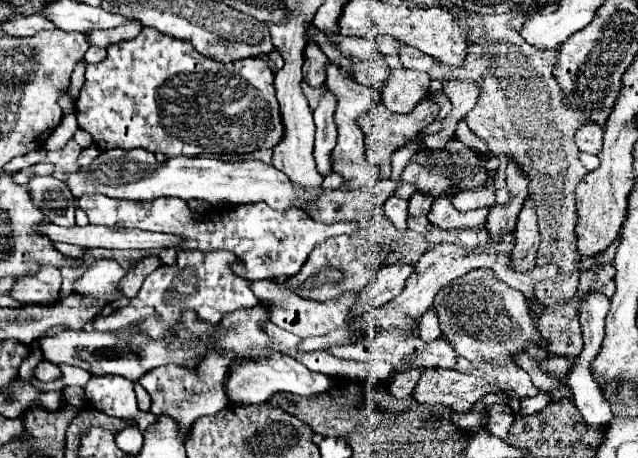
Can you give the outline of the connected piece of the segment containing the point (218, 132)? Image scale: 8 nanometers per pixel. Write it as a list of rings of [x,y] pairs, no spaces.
[[[144,28],[136,38],[132,40],[122,40],[118,44],[110,44],[106,48],[108,56],[94,64],[94,66],[88,66],[86,68],[86,82],[80,90],[80,98],[76,102],[76,118],[78,118],[78,126],[86,132],[90,132],[92,140],[94,140],[94,146],[98,150],[110,150],[110,148],[124,148],[124,150],[130,150],[130,148],[144,148],[144,150],[150,150],[150,152],[162,152],[166,154],[168,158],[174,158],[174,156],[218,156],[218,154],[230,154],[230,152],[236,152],[236,154],[244,154],[244,152],[254,152],[254,150],[264,150],[264,148],[272,148],[274,144],[278,144],[280,140],[280,132],[282,132],[282,122],[280,122],[280,110],[278,110],[278,102],[276,102],[276,96],[274,96],[274,74],[272,70],[268,68],[266,62],[258,60],[258,58],[242,58],[242,60],[236,60],[236,62],[230,62],[230,64],[220,64],[220,62],[214,62],[206,56],[202,56],[188,40],[180,40],[180,38],[174,38],[174,36],[168,36],[168,34],[160,34],[158,30],[152,30],[152,28]]]

